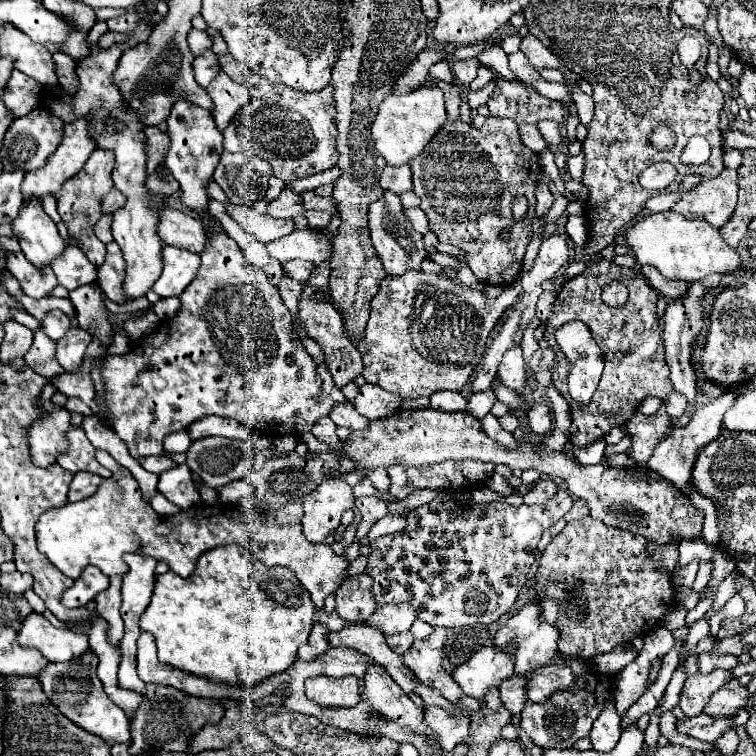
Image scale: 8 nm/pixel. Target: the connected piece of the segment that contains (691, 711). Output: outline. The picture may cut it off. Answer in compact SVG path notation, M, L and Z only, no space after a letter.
M713 670L707 676L693 674L685 680L683 692L681 692L681 710L687 718L693 718L703 712L705 704L709 702L711 694L717 692L717 688L725 686L729 680L733 680L733 672L729 670Z

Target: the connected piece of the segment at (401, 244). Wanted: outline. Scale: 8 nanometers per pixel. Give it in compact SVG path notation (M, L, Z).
M385 192L377 202L369 204L369 230L371 230L371 240L373 246L383 262L383 268L387 274L391 276L401 276L407 270L419 270L421 260L427 256L425 246L421 242L421 234L413 230L413 226L409 224L409 220L405 220L403 214L403 206L397 194L393 192Z

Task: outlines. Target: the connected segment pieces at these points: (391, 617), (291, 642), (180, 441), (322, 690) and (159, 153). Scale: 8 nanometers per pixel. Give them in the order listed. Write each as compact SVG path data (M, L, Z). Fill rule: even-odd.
M387 604L377 608L373 616L369 616L369 626L381 630L383 634L399 634L407 632L415 622L417 612L413 612L411 604Z
M221 546L205 552L188 578L181 578L175 572L157 576L151 604L143 612L139 626L155 636L161 662L215 682L221 680L225 684L253 688L267 676L285 672L293 666L297 650L307 642L313 622L313 602L293 570L285 566L269 568L241 546Z
M185 430L175 432L175 434L169 434L169 436L165 438L165 452L167 452L167 454L185 452L189 446L191 446L191 440L189 440L189 436L187 436Z
M355 676L309 678L305 680L305 694L309 700L327 708L350 708L361 702L359 679Z
M147 126L147 174L153 174L159 164L163 164L169 152L169 134L159 126Z

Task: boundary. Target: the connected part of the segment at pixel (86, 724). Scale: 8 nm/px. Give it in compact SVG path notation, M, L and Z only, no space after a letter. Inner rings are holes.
M87 652L85 656L73 658L65 664L49 664L45 672L41 672L39 682L45 696L55 704L55 708L83 730L103 738L109 744L131 740L129 718L125 712L121 712L121 708L117 708L117 704L109 700L101 680L97 680L97 656L93 652Z

